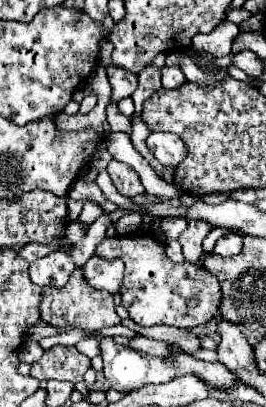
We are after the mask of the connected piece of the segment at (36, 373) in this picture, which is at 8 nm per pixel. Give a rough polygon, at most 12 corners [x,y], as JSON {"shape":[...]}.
{"shape":[[52,346],[32,364],[38,380],[80,382],[90,360],[74,346]]}

